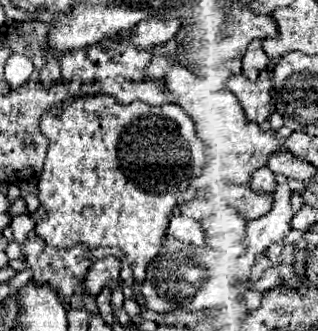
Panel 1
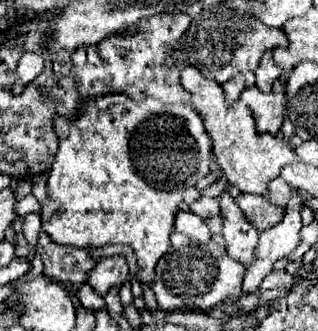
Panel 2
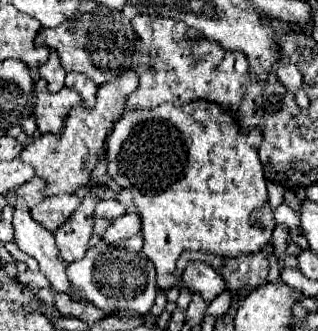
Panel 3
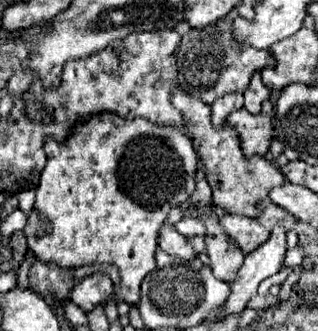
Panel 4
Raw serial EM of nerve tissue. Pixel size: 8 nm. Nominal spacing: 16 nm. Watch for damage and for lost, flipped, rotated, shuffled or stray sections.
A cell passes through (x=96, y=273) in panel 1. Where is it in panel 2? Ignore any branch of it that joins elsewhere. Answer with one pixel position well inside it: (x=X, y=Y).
(x=113, y=272)

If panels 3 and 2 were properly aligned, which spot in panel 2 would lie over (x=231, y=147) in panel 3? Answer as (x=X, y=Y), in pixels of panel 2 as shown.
(x=85, y=140)

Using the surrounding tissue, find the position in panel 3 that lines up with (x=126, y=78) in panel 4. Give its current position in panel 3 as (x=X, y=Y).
(x=183, y=65)

